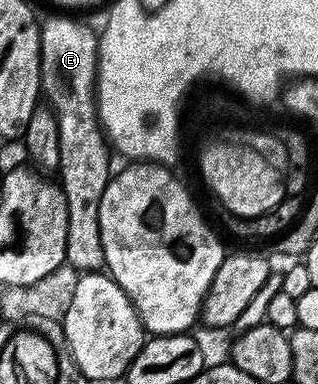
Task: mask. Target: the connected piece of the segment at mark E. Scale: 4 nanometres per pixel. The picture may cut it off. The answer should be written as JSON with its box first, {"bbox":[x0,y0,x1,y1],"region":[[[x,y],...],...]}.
{"bbox":[41,16,111,273],"region":[[[72,16],[49,17],[41,26],[41,92],[48,108],[53,110],[59,123],[59,184],[67,199],[67,251],[65,259],[70,268],[81,273],[95,273],[105,269],[103,241],[99,235],[99,203],[111,176],[109,153],[111,146],[101,132],[101,120],[97,117],[95,82],[97,80],[96,32],[92,33],[81,21],[72,21]]]}

